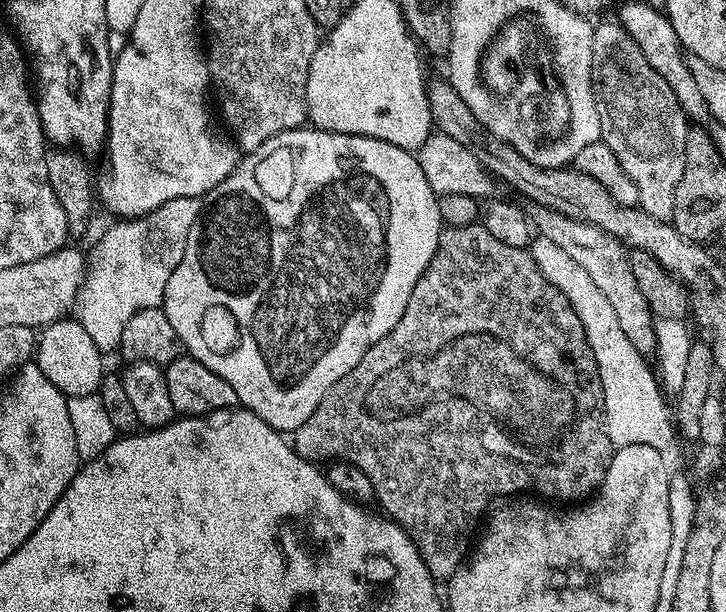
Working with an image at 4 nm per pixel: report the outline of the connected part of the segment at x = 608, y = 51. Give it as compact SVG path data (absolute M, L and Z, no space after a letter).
M618 22L597 23L594 27L592 90L598 118L601 119L600 139L610 146L610 150L614 150L614 158L622 162L622 170L634 178L640 199L638 207L654 218L671 221L674 190L678 190L678 182L682 182L682 170L686 166L686 134L690 121L666 78L648 65L642 50L638 50L638 42L634 42L634 38L630 38Z

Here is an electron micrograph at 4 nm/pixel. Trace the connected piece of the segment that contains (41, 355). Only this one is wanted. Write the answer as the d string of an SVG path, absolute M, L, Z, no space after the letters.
M74 318L55 320L39 333L34 363L66 397L99 393L100 384L106 375L104 360L105 357L98 346L94 346L90 334L86 334L86 330L82 330L82 326Z

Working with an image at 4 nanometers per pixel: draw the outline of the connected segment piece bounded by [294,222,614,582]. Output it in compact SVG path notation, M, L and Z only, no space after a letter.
M480 222L441 231L434 258L430 258L422 278L418 278L410 294L410 302L406 302L406 310L402 318L398 318L398 326L394 326L386 338L374 342L374 346L366 350L362 362L358 362L346 378L330 386L322 402L318 402L318 410L314 410L314 414L310 414L310 418L306 418L306 422L302 422L300 429L294 433L294 447L303 460L316 462L319 456L328 456L349 460L358 466L358 470L370 478L375 503L384 507L381 508L383 515L399 524L412 539L418 554L422 554L422 562L426 562L426 570L430 570L433 580L437 582L447 582L465 563L478 525L493 502L532 492L537 492L532 494L548 502L583 501L591 497L606 478L614 451L612 439L604 429L604 391L600 385L598 366L594 362L590 342L586 342L586 330L582 330L582 322L578 314L574 314L574 306L570 306L562 290L546 282L527 247L506 246L506 242L494 238L494 234L490 234L490 230L486 230Z

